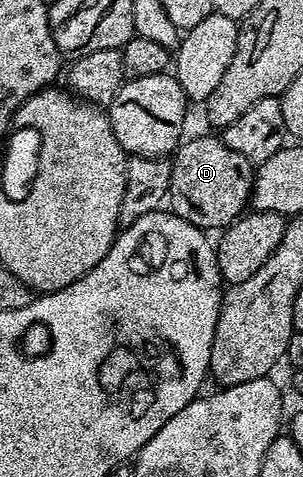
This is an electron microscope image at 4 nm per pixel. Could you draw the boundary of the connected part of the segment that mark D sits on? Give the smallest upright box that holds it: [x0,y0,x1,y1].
[169,135,256,229]

